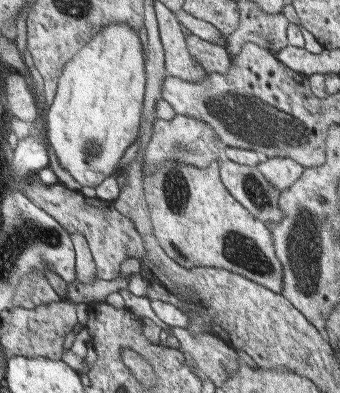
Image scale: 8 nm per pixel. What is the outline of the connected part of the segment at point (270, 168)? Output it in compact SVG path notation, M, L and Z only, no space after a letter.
M287 157L264 158L257 167L270 179L270 183L281 191L293 188L307 169L302 163Z

